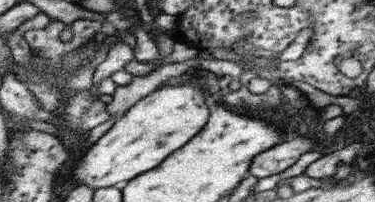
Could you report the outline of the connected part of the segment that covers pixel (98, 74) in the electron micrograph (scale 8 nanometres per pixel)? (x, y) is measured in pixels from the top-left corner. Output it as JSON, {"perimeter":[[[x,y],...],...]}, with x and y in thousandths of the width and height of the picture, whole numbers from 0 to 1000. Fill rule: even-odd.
{"perimeter":[[[323,203],[304,213],[288,252],[283,292],[264,317],[251,351],[248,416],[240,436],[253,470],[267,465],[267,411],[288,381],[299,381],[309,351],[325,351],[333,332],[363,292],[360,243]]]}

